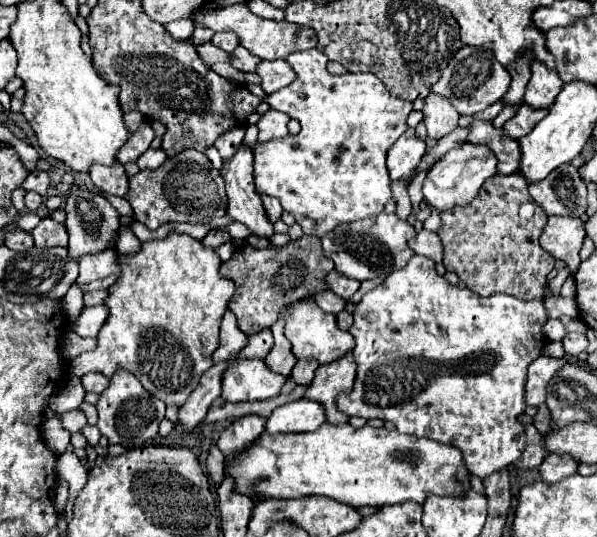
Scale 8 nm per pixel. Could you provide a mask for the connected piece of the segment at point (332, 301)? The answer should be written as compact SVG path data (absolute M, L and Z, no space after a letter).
M323 291L323 293L315 295L315 301L317 301L317 305L319 305L323 311L333 313L333 315L337 315L339 311L343 311L343 309L345 309L345 303L347 303L345 299L337 297L333 291Z

